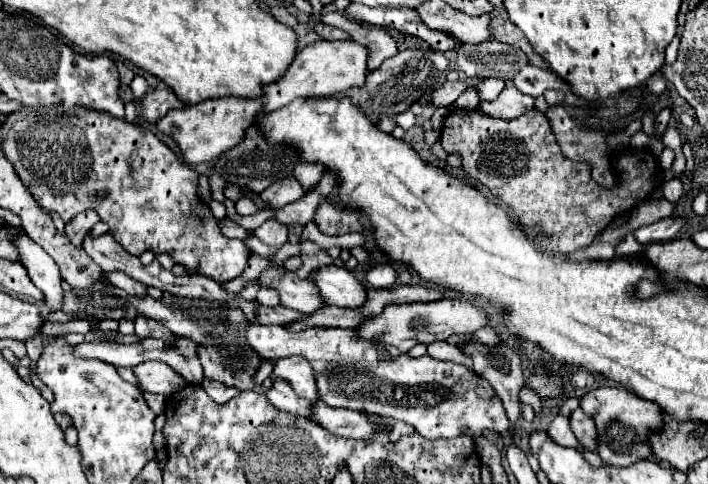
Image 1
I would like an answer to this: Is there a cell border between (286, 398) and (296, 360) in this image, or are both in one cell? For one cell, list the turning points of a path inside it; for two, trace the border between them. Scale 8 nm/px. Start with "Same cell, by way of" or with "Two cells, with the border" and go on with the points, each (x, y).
Two cells, with the border (272, 380), (286, 379), (290, 383), (292, 390), (295, 390), (295, 393), (299, 397), (306, 399), (306, 402), (311, 402), (312, 404)

